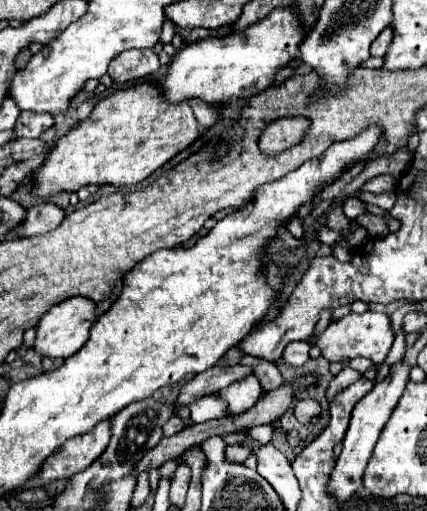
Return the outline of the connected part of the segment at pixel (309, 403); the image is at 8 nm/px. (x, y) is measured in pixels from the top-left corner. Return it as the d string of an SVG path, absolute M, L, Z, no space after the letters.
M307 398L307 400L299 400L297 402L297 408L295 408L295 418L301 422L301 424L309 424L315 416L321 414L321 406L319 402Z

